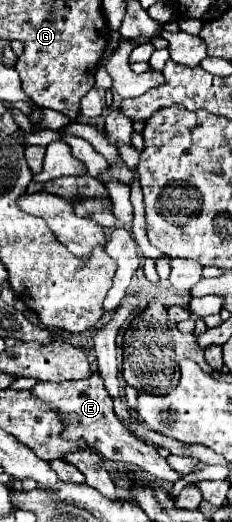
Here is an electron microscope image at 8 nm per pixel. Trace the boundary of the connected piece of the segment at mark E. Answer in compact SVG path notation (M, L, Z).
M95 371L91 377L79 379L79 381L63 381L63 383L43 381L43 383L37 383L33 387L33 391L37 391L39 399L45 399L45 403L53 403L59 411L65 411L65 415L69 415L69 423L73 423L73 427L69 427L69 431L65 431L67 439L85 439L89 443L89 449L97 451L101 457L105 457L109 461L133 463L139 469L147 471L149 475L157 477L157 481L161 481L161 483L177 483L181 479L177 475L177 471L171 471L167 461L157 453L157 449L153 445L147 445L147 443L135 439L133 435L129 435L123 429L121 421L117 419L117 415L113 411L113 399L105 389L103 377L99 371Z

